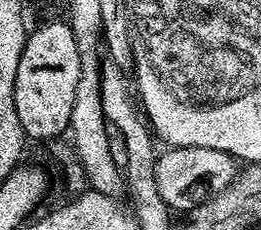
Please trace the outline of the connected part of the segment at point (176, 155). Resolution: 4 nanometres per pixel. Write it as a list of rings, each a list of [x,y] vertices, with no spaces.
[[[171,147],[157,156],[152,170],[160,197],[174,213],[185,213],[204,205],[216,193],[220,193],[237,177],[239,160],[220,149],[207,147]]]

